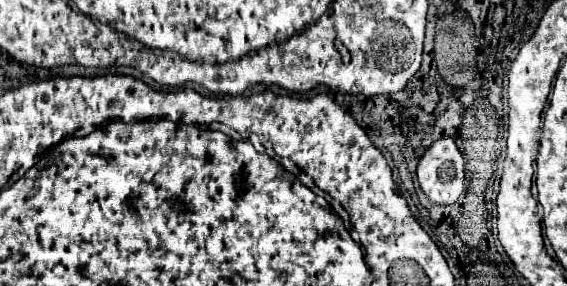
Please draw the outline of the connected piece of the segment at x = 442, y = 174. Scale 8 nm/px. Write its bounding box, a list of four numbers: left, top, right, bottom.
[418,138,464,204]

